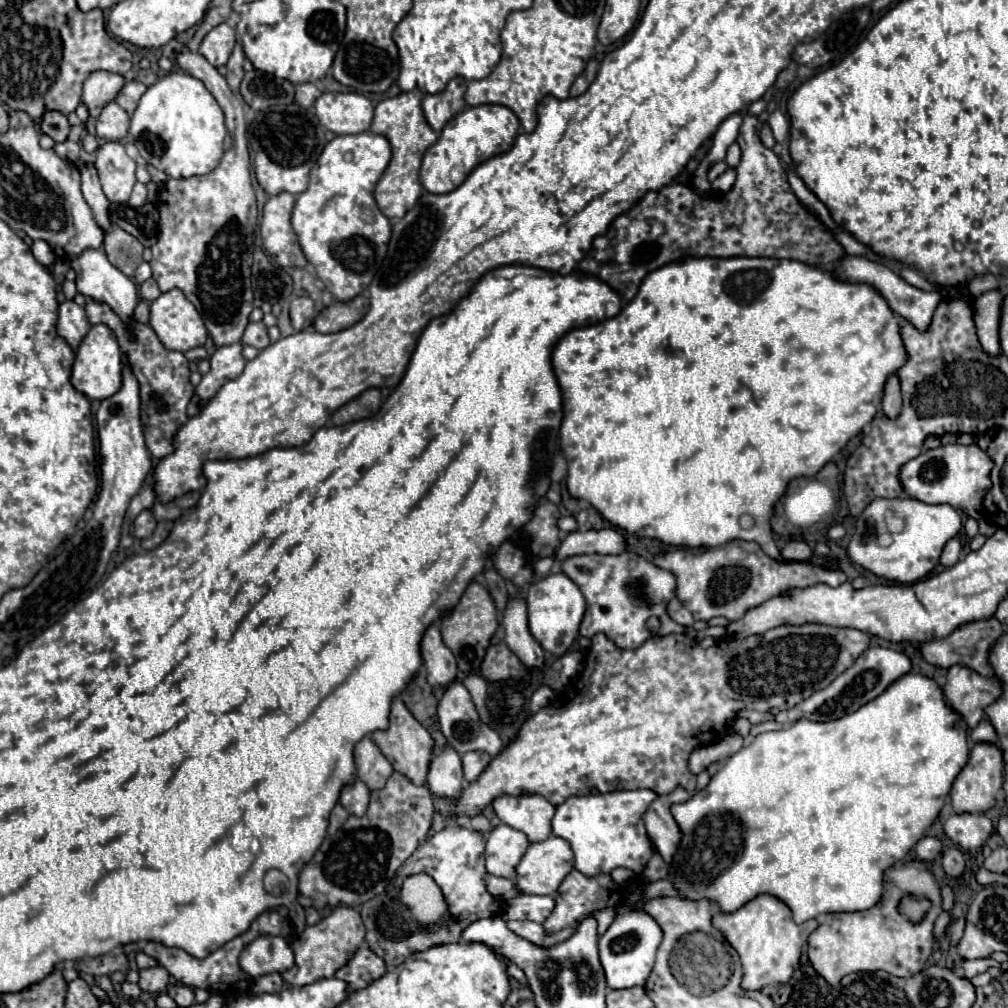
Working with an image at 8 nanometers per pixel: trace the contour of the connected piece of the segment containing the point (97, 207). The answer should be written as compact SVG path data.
M92 165L80 169L82 173L82 195L86 199L86 203L90 205L92 209L92 215L96 219L96 223L100 225L100 229L108 229L112 223L110 223L110 201L106 199L102 187L100 187L100 181L98 181L98 173Z

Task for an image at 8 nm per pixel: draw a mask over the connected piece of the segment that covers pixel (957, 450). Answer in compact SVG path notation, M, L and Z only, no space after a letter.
M976 443L974 445L942 445L938 449L924 451L916 459L908 461L902 467L900 481L904 491L924 503L930 505L952 505L954 509L962 511L968 517L980 519L980 505L984 499L984 493L992 489L990 481L990 471L992 471L992 457L984 449L980 449Z

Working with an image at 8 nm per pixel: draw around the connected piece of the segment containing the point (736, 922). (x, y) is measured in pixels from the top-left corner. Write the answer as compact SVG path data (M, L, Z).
M758 895L752 901L748 901L744 907L740 907L736 913L716 913L712 917L712 925L722 931L724 939L736 949L744 977L742 977L742 989L744 991L760 991L768 985L780 985L788 983L792 973L800 965L802 947L808 939L808 935L818 927L814 919L796 925L792 921L790 909L772 895Z

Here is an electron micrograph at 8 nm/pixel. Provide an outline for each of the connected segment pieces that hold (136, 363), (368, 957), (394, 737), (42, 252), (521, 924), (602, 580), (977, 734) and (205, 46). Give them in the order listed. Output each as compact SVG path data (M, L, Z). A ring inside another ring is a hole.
M86 299L86 313L90 323L104 323L108 325L120 343L122 355L126 357L128 367L132 369L134 377L140 383L140 399L142 399L142 425L144 425L144 437L148 451L162 459L174 451L174 437L178 429L188 421L186 417L186 405L190 403L194 395L194 387L190 383L190 369L184 353L180 351L168 351L156 337L154 329L150 325L130 321L124 323L106 303Z
M362 945L352 959L336 971L336 977L342 979L348 987L346 993L354 993L358 989L364 989L378 977L382 977L386 971L386 965L380 957L376 957L368 945Z
M398 697L392 701L390 727L384 729L384 731L374 731L370 737L380 747L380 751L386 755L386 759L392 763L394 771L406 775L416 785L424 785L434 741L432 741L430 733L412 717L412 713L406 709L406 705Z
M36 241L36 243L32 245L32 253L34 253L34 257L36 257L42 265L46 265L46 267L54 261L54 253L52 253L52 249L48 247L46 241Z
M508 921L506 925L518 937L524 937L526 941L532 941L534 945L540 945L542 949L550 949L552 945L558 945L560 941L566 941L568 937L572 937L572 933L576 931L576 925L580 925L580 921L576 921L568 929L562 929L556 935L546 935L544 929L542 929L542 925L540 923L534 923L534 921Z
M628 551L618 555L574 555L562 563L562 571L580 587L588 603L580 625L580 637L594 637L596 633L604 633L622 649L638 649L644 641L648 641L648 637L652 637L650 629L646 627L650 617L660 619L660 637L670 633L684 633L684 627L666 615L666 603L674 597L674 575L654 567L640 555L632 555Z
M984 719L984 721L980 721L980 725L976 725L976 727L972 729L970 737L972 737L972 741L988 741L988 743L994 743L994 741L996 741L996 731L994 731L994 727Z
M220 23L204 37L198 53L204 55L214 67L220 67L226 65L234 43L236 43L236 31L228 23Z

